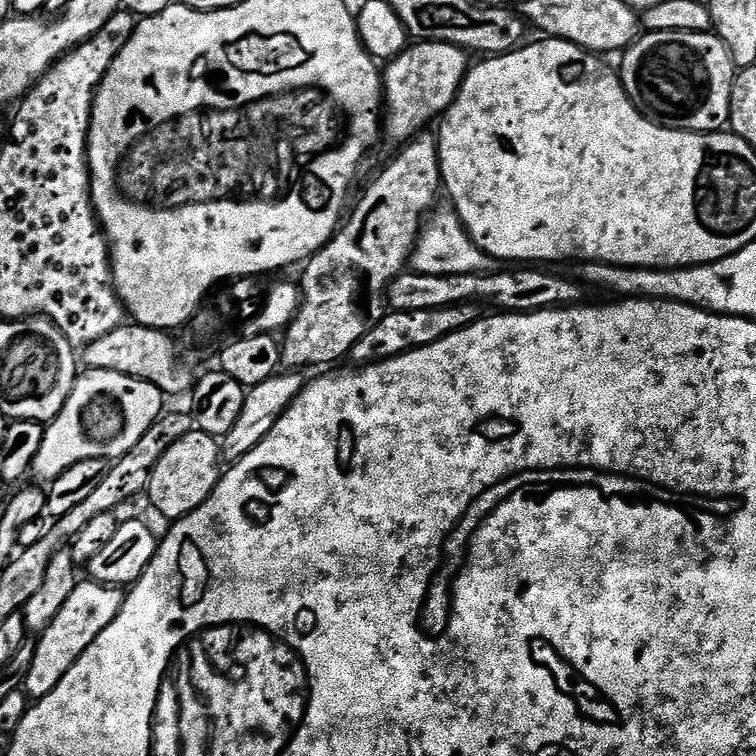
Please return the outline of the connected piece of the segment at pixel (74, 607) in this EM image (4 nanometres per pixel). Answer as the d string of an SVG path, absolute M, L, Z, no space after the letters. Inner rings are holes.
M91 578L85 581L85 584L84 581L77 583L74 594L66 598L54 622L50 622L50 626L39 633L34 662L30 662L30 670L22 677L23 691L29 697L39 698L50 694L50 690L54 690L54 686L62 682L66 670L70 670L70 666L74 666L74 662L82 658L90 642L94 642L94 638L98 638L98 634L102 634L102 630L106 630L106 626L110 626L110 622L114 622L114 618L122 610L126 595L123 587L98 584Z

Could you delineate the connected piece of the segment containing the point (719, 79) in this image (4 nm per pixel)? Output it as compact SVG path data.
M645 31L643 35L637 38L630 47L623 49L619 57L618 75L629 98L635 102L637 108L648 117L649 120L655 120L664 125L665 128L683 128L686 132L718 132L729 127L728 115L730 114L730 94L732 93L732 84L736 80L737 67L730 58L726 46L712 32L649 32Z

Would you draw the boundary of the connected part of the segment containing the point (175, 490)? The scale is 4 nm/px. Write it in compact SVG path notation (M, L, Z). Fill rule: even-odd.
M193 430L190 434L178 438L178 442L174 442L174 446L170 446L170 450L166 450L162 458L158 458L158 466L154 466L150 474L146 491L153 509L160 511L168 522L188 516L212 493L216 481L222 475L220 464L222 465L222 457L217 437Z

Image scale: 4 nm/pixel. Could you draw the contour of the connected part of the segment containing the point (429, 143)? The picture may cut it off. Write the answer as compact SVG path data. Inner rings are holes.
M421 134L405 143L404 148L384 169L380 177L364 192L356 209L336 229L325 248L319 248L303 265L304 277L298 280L302 293L300 309L288 323L280 344L280 362L288 370L305 370L311 364L332 364L347 357L352 347L369 332L386 311L388 284L399 272L405 271L410 253L420 235L422 218L433 211L436 195L441 195L440 145L435 135Z

